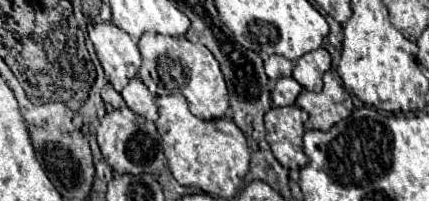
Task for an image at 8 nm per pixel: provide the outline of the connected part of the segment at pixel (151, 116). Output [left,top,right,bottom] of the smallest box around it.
[122,77,158,121]

